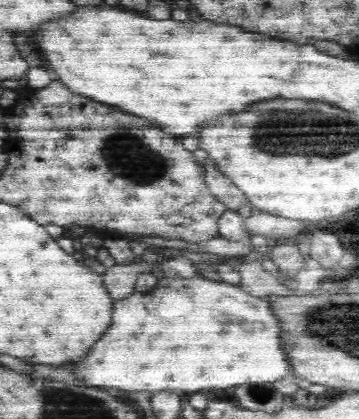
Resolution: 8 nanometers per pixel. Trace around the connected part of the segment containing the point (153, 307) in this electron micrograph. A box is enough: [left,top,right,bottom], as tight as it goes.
[65,274,289,392]

